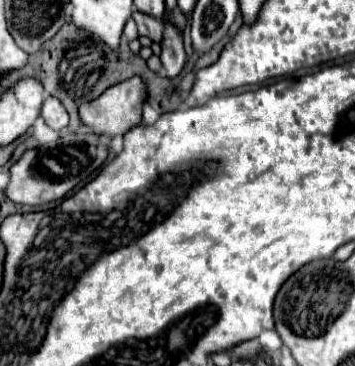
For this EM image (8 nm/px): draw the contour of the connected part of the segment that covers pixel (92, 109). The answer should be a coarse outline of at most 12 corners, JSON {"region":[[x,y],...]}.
{"region":[[142,78],[80,104],[98,136],[124,136],[142,120]]}

